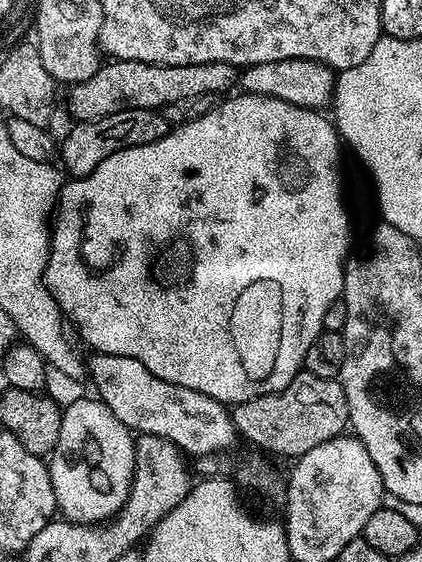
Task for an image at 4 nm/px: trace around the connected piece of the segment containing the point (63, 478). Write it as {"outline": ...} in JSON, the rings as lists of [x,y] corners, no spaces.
{"outline":[[[59,430],[59,438],[48,463],[57,509],[67,521],[84,525],[102,524],[115,517],[128,500],[135,470],[128,470],[128,466],[100,470],[100,450],[108,450],[108,458],[116,458],[116,450],[112,450],[112,446],[76,446],[76,430]]]}

